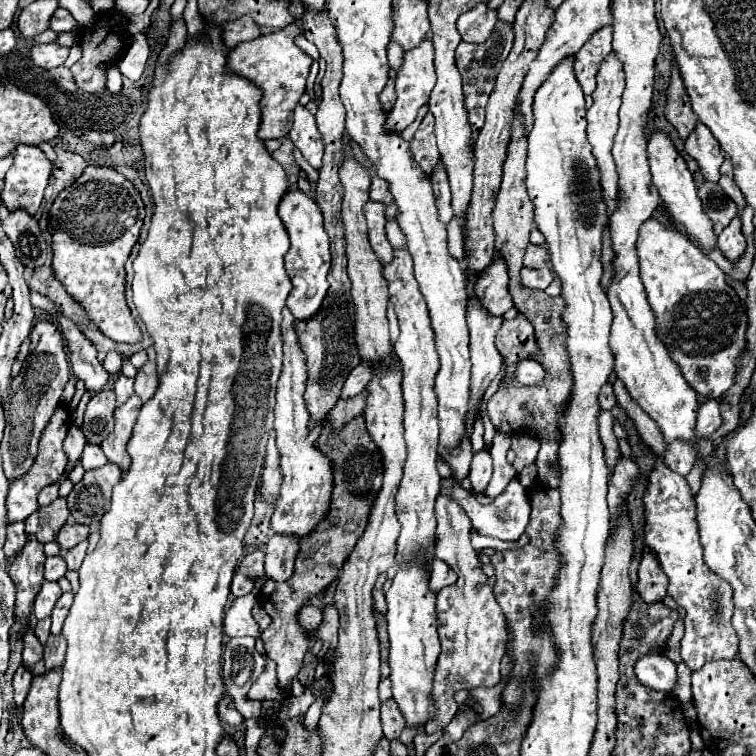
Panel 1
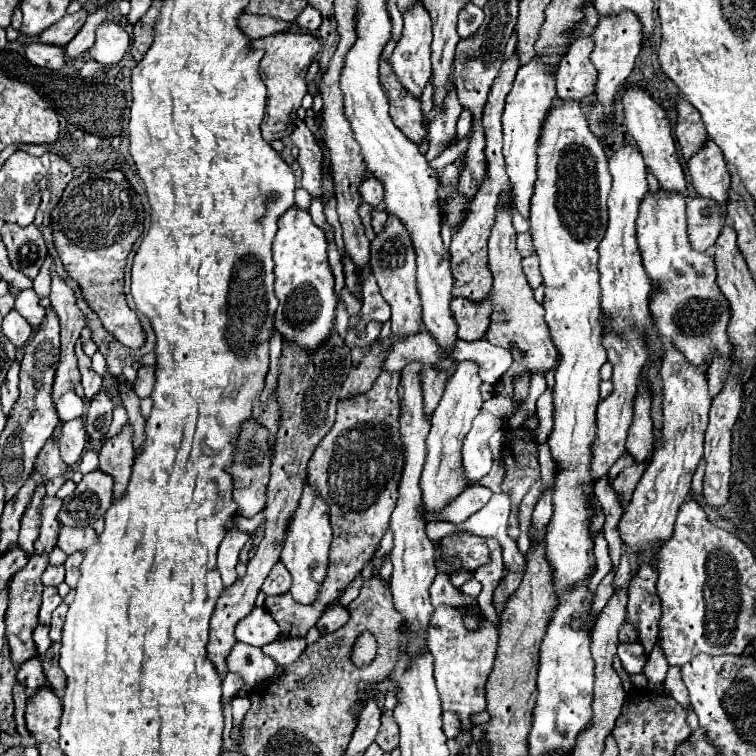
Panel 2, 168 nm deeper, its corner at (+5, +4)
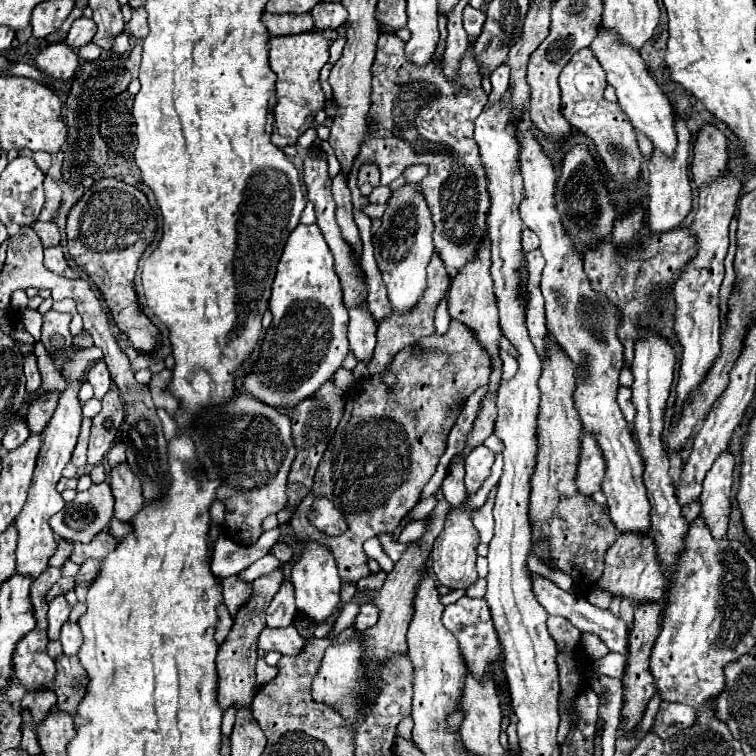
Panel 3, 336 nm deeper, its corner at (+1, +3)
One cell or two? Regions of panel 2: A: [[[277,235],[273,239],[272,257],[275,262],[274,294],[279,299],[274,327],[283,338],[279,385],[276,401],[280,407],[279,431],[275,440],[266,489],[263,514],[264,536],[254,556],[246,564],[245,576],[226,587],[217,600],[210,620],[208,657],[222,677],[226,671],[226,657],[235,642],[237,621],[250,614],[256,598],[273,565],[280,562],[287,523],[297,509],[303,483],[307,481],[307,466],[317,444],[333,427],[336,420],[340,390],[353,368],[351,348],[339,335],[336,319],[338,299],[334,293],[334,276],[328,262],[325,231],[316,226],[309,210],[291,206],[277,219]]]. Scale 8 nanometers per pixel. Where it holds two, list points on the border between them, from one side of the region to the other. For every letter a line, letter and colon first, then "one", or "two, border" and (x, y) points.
A: two, border (334, 323), (325, 339), (312, 348), (305, 348), (293, 339), (283, 339)

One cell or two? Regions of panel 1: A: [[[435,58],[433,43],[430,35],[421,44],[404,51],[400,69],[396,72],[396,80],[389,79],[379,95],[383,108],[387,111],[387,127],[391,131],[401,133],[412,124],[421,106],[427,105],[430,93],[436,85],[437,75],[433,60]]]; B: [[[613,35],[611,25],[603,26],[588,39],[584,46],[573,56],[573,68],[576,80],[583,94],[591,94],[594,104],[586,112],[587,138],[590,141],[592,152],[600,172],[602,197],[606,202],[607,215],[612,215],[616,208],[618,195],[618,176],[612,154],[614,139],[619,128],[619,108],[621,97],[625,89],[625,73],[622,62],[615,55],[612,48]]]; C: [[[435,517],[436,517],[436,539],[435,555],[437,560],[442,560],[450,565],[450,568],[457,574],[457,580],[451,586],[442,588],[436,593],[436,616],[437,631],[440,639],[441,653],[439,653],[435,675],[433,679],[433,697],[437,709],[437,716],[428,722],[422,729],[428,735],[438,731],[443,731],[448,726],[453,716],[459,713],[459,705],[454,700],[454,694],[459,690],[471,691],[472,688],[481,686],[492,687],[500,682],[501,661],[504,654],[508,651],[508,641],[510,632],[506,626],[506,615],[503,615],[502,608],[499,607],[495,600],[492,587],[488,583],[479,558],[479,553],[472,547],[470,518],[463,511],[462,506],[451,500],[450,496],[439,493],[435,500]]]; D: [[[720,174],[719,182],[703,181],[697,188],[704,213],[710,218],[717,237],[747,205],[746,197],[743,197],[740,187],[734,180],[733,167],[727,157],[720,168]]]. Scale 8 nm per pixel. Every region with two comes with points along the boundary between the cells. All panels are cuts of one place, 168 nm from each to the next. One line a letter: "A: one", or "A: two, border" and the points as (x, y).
A: two, border (395, 81), (394, 104), (389, 111)
B: two, border (612, 51), (599, 64), (595, 73), (596, 84), (591, 94)
C: one
D: two, border (717, 182), (735, 205), (737, 214)

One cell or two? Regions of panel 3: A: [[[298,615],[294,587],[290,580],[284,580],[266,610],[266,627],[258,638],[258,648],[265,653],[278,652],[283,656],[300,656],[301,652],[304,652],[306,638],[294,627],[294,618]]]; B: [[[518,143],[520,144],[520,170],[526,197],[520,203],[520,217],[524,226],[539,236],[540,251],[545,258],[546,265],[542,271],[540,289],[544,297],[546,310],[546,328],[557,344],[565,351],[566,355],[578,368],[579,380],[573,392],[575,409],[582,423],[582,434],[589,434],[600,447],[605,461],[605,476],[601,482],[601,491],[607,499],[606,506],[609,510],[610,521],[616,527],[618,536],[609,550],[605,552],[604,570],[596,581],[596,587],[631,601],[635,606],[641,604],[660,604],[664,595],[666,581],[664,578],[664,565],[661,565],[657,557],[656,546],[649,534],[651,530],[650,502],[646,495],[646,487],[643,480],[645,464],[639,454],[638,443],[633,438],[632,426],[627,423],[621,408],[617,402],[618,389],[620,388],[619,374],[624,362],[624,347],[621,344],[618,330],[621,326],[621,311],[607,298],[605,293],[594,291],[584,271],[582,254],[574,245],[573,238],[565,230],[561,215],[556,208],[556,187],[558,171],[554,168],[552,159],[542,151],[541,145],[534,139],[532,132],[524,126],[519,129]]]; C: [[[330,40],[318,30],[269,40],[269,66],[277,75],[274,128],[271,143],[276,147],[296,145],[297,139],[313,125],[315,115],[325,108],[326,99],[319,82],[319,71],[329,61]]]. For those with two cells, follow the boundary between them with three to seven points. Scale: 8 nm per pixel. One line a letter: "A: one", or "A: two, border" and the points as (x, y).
A: two, border (293, 624), (291, 623), (283, 627), (266, 626)
B: two, border (618, 534), (620, 532), (647, 534)
C: one

